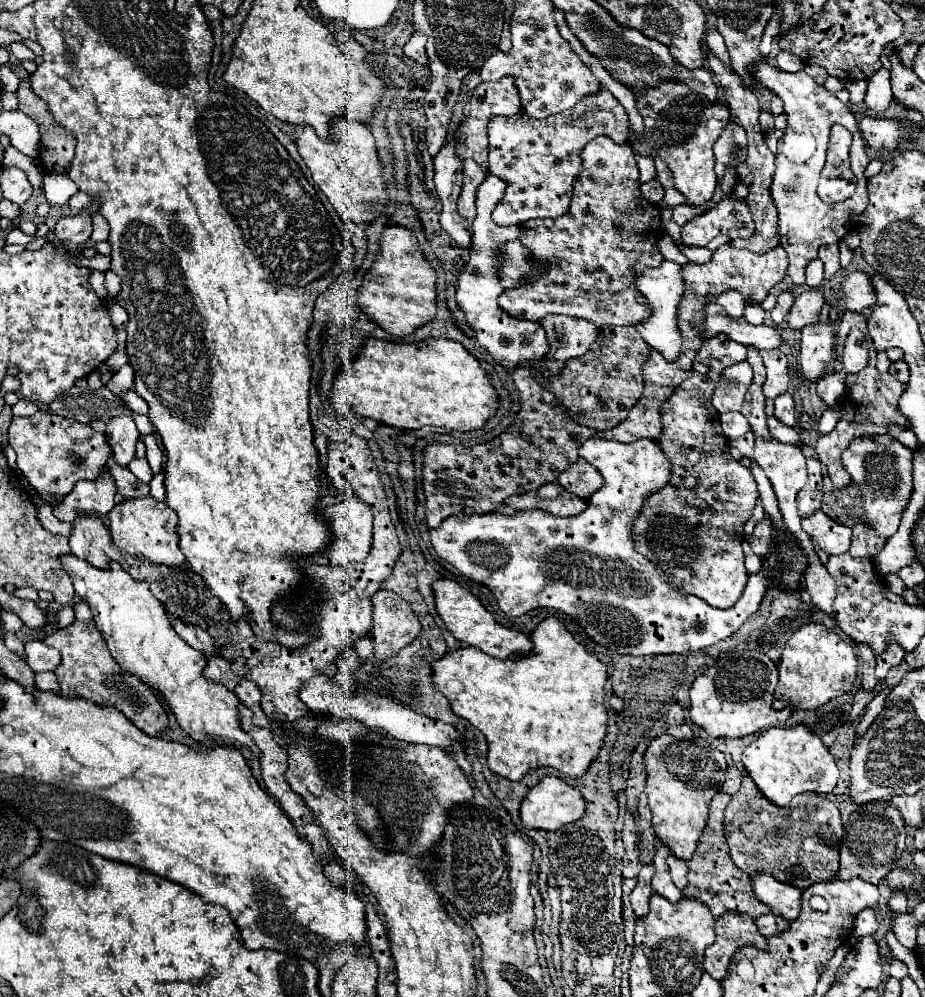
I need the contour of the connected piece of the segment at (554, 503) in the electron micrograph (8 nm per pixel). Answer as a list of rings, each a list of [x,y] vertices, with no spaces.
[[[547,483],[539,487],[539,491],[529,491],[527,495],[517,495],[507,499],[507,505],[529,511],[529,509],[543,509],[557,517],[573,517],[587,509],[587,501],[581,497],[571,495],[559,483]]]

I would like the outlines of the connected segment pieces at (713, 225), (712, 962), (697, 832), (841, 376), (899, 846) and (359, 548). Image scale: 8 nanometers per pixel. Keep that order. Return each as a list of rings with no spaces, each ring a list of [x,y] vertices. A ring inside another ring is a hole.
[[[727,169],[725,177],[721,179],[721,189],[723,189],[723,199],[719,205],[715,205],[711,211],[703,213],[701,217],[695,217],[691,219],[689,223],[685,223],[681,227],[681,245],[685,247],[693,247],[693,245],[699,245],[699,247],[706,247],[706,245],[718,235],[727,235],[727,237],[735,237],[735,239],[749,239],[755,231],[753,227],[753,219],[751,219],[751,211],[747,211],[747,203],[745,201],[737,201],[733,197],[733,187],[737,185],[737,171],[735,169]]]
[[[725,913],[715,921],[715,935],[715,943],[705,951],[705,971],[717,981],[727,979],[729,963],[735,951],[741,947],[753,945],[761,951],[767,951],[767,939],[759,935],[755,921],[749,915]]]
[[[661,735],[651,741],[647,753],[647,795],[653,811],[657,837],[671,847],[671,853],[689,861],[709,819],[709,803],[725,781],[725,755],[711,747],[707,739],[675,739]]]
[[[829,373],[817,381],[817,393],[829,407],[835,407],[845,391],[845,373]]]
[[[871,801],[861,805],[855,813],[851,813],[849,823],[845,825],[845,837],[841,847],[841,867],[839,867],[839,879],[849,881],[853,877],[859,877],[867,883],[879,885],[879,881],[895,867],[895,863],[901,859],[905,849],[905,821],[897,807],[889,805],[887,801]]]
[[[349,497],[333,507],[325,507],[323,515],[329,517],[335,539],[321,561],[333,565],[363,561],[371,549],[373,535],[373,515],[367,503],[357,497]]]

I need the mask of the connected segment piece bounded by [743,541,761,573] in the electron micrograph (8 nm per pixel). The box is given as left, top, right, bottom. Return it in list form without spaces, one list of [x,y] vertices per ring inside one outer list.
[[[747,541],[743,543],[743,551],[745,551],[745,567],[749,573],[755,573],[761,569],[761,559],[751,551],[751,547],[747,545]]]

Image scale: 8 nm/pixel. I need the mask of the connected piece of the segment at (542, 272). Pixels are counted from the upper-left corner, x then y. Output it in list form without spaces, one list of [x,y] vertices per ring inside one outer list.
[[[599,137],[593,139],[591,143],[587,143],[587,147],[583,149],[583,175],[575,181],[573,187],[573,199],[571,199],[571,211],[567,215],[561,215],[559,219],[535,219],[535,221],[527,221],[521,225],[521,243],[525,247],[529,247],[531,251],[535,251],[535,271],[537,277],[529,279],[525,285],[517,287],[517,289],[509,289],[499,297],[499,305],[503,307],[503,311],[507,311],[511,317],[519,317],[519,319],[529,319],[529,321],[539,321],[541,317],[549,315],[549,313],[561,313],[561,315],[571,315],[571,317],[583,317],[587,321],[593,321],[599,327],[605,325],[635,325],[635,319],[643,319],[643,315],[647,315],[647,305],[643,303],[643,297],[639,295],[639,291],[635,291],[635,287],[631,287],[631,279],[635,279],[635,275],[639,271],[643,271],[643,267],[659,267],[659,263],[663,261],[663,255],[657,249],[657,241],[663,235],[663,227],[661,227],[661,213],[655,209],[655,205],[651,205],[647,199],[643,199],[641,193],[641,183],[639,183],[639,171],[637,171],[637,163],[633,157],[633,151],[629,145],[615,145],[611,143],[611,139],[607,137]]]

